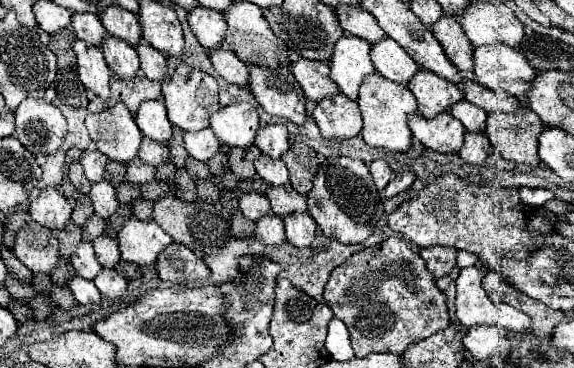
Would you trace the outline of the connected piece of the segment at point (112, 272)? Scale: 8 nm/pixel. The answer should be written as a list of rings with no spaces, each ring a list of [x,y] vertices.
[[[101,268],[99,276],[95,276],[93,284],[99,288],[99,292],[103,296],[109,296],[109,298],[119,298],[127,290],[127,280],[115,268]]]

